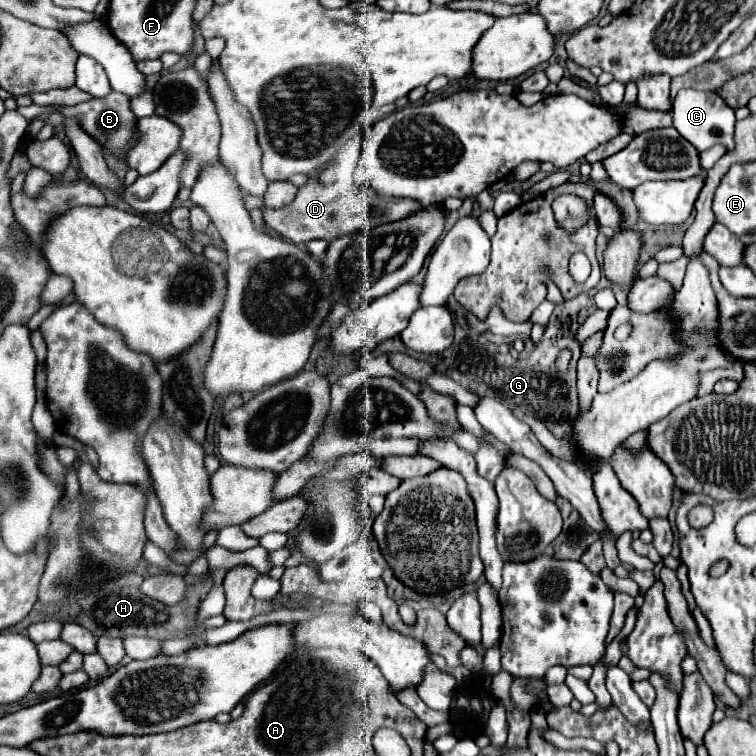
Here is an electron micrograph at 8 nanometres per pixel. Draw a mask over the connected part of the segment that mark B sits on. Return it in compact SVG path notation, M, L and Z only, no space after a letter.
M108 93L106 97L94 97L90 101L84 101L84 103L78 103L78 105L72 105L72 107L64 107L62 113L66 117L72 117L78 121L78 125L92 137L96 139L104 153L118 153L122 149L128 147L128 143L132 141L134 137L134 131L136 131L136 117L130 109L130 97L126 97L124 93Z

